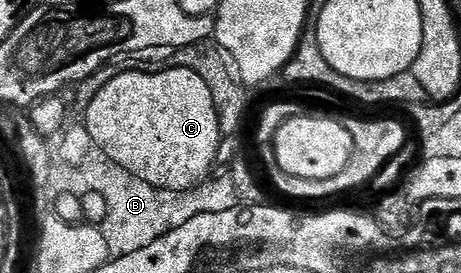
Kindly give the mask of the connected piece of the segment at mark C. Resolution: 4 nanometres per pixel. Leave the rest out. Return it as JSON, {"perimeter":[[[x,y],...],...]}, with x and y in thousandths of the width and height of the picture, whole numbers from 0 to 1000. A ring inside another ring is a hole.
{"perimeter":[[[358,245],[358,264],[271,264],[230,304],[204,344],[191,399],[178,410],[178,451],[191,469],[204,527],[265,623],[282,623],[308,667],[325,667],[336,689],[401,703],[440,674],[458,637],[479,520],[473,403],[456,344],[456,315],[421,271],[421,256]]]}

